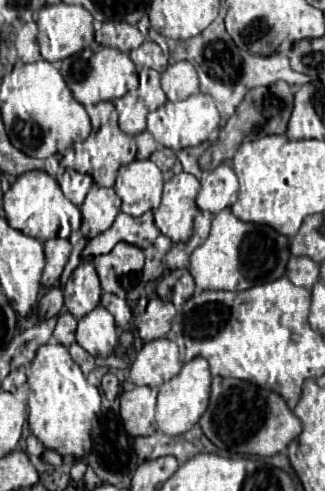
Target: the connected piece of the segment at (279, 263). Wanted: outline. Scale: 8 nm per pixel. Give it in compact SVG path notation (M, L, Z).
M224 209L214 217L208 239L190 255L190 275L198 289L244 291L286 273L286 263L290 259L288 243L288 237L282 237L272 227L244 223L236 219L230 209Z

